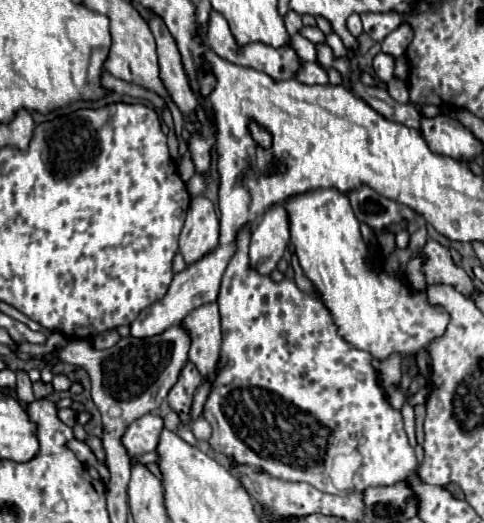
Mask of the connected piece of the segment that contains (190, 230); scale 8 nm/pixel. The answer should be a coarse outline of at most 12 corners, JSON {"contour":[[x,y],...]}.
{"contour":[[191,199],[179,253],[187,265],[219,247],[215,205]]}

